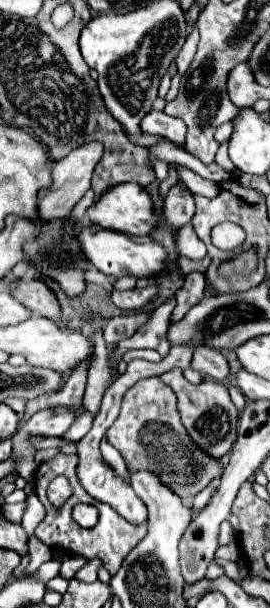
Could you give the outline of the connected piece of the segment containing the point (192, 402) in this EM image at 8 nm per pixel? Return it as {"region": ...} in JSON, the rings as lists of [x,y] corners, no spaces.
{"region":[[[179,368],[169,370],[169,372],[161,374],[159,378],[167,386],[171,386],[173,392],[177,394],[181,420],[183,420],[189,436],[197,442],[197,446],[203,450],[209,450],[211,456],[225,456],[237,438],[237,416],[239,416],[239,410],[233,406],[233,402],[229,398],[227,386],[221,382],[215,382],[215,380],[203,380],[201,384],[195,386],[185,380],[185,376]]]}

